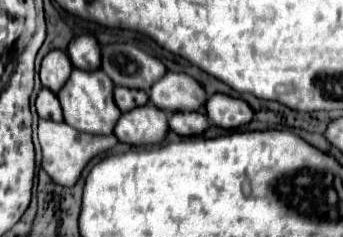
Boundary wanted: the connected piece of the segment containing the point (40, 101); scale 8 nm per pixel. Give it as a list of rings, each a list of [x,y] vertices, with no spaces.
[[[40,88],[38,96],[36,96],[36,110],[40,118],[48,118],[48,120],[62,120],[62,108],[60,102],[56,98],[56,94],[48,88]]]

